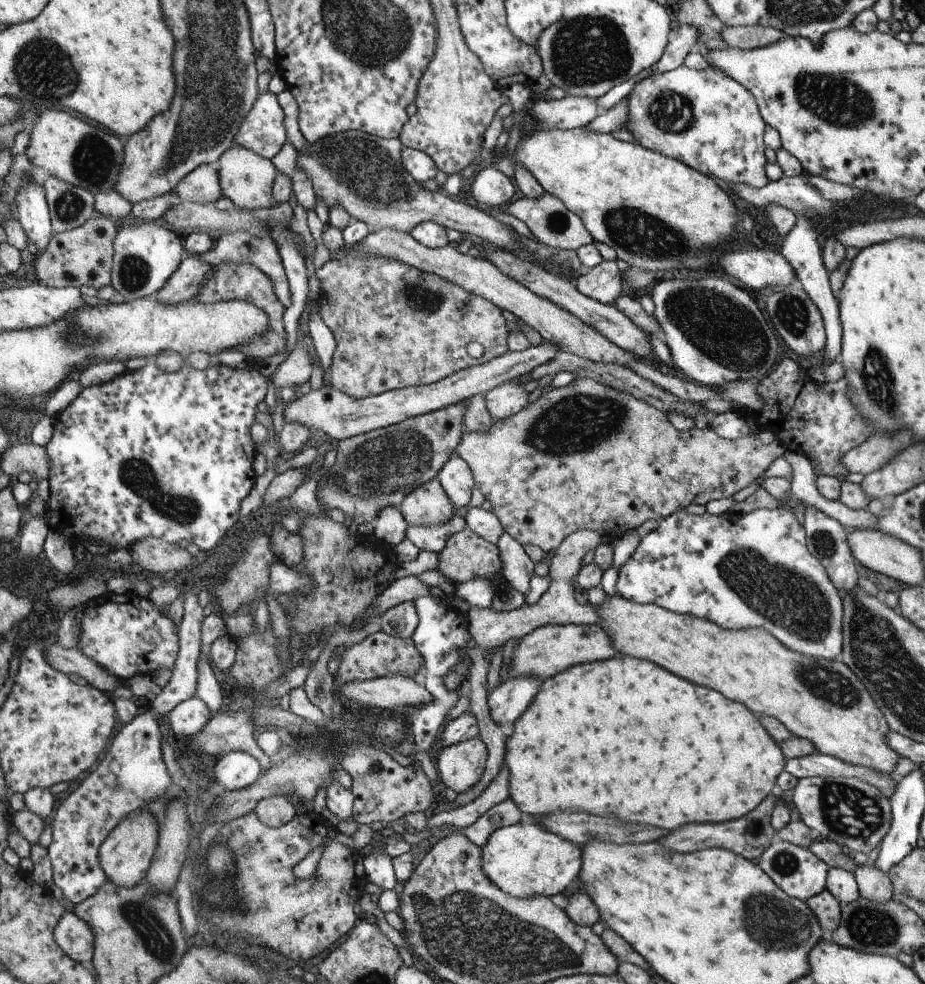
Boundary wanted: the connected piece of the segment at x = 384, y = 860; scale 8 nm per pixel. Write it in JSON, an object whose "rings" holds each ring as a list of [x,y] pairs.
{"rings":[[[374,848],[370,854],[364,856],[363,868],[367,881],[383,888],[383,890],[394,890],[398,886],[398,880],[392,866],[392,858]]]}

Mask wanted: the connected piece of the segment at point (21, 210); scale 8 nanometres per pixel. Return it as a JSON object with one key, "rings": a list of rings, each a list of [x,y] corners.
{"rings":[[[30,172],[30,182],[16,194],[17,220],[22,225],[28,240],[38,249],[38,254],[46,250],[53,238],[51,217],[43,186]]]}

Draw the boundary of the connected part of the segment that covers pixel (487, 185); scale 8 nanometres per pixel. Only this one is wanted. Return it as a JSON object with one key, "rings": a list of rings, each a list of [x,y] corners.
{"rings":[[[496,165],[481,170],[473,179],[470,194],[480,204],[502,207],[516,194],[512,180],[504,172],[500,172]]]}

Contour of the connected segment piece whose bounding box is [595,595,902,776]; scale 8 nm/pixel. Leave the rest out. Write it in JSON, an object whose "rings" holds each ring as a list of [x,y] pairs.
{"rings":[[[607,595],[604,604],[595,610],[600,616],[599,626],[606,630],[612,638],[612,646],[623,656],[651,661],[665,670],[672,670],[672,674],[680,674],[680,678],[712,686],[714,690],[720,690],[720,694],[728,694],[728,698],[736,698],[738,702],[748,702],[756,714],[775,717],[793,736],[814,744],[822,755],[838,758],[852,766],[866,766],[895,775],[896,764],[902,756],[886,744],[886,734],[890,732],[888,722],[860,678],[844,662],[796,654],[764,628],[728,630],[692,614],[676,614],[653,603],[639,604],[622,595]]]}

